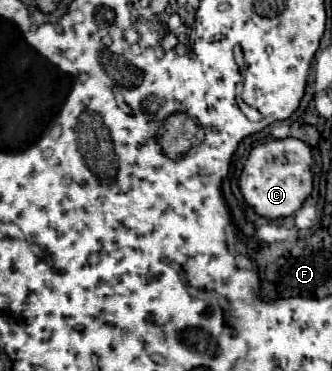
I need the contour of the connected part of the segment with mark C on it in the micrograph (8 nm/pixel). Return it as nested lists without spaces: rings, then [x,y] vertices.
[[[277,139],[255,147],[239,175],[239,189],[245,203],[265,219],[283,219],[293,215],[313,189],[311,163],[311,149],[299,139]]]

